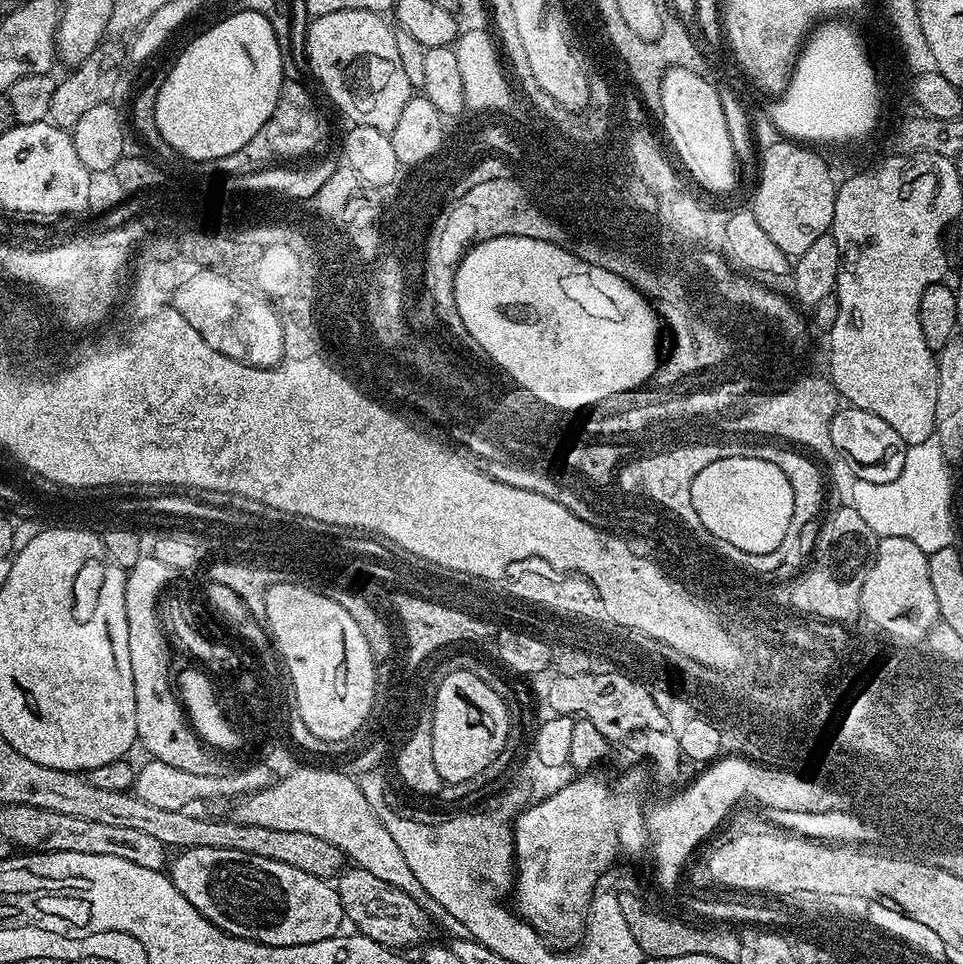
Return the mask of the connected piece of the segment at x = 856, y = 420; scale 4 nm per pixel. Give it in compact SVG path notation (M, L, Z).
M844 406L837 409L829 428L831 444L844 460L855 479L868 482L892 482L905 465L908 446L896 430L882 418L861 408Z

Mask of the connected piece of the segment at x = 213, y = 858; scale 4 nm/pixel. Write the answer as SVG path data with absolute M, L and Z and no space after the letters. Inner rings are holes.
M210 846L186 848L171 857L170 875L182 898L186 898L186 902L190 902L198 914L231 936L256 940L266 946L306 946L310 942L328 940L341 931L340 920L344 911L333 885L327 880L319 880L314 874L286 866L286 862L274 862L274 858L242 854L242 850L214 850ZM292 907L304 907L304 924L292 921Z

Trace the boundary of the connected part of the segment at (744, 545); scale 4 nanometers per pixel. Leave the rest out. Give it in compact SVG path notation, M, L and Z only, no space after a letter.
M726 457L720 461L713 461L705 468L699 469L698 474L692 483L692 501L694 502L694 510L698 510L698 516L702 520L702 525L706 526L706 530L714 534L716 538L722 538L725 542L730 542L730 546L736 546L740 551L748 551L750 554L764 555L770 554L776 550L789 529L791 515L794 514L794 491L791 490L791 484L786 474L782 472L774 464L774 462L763 461L762 458L756 457Z

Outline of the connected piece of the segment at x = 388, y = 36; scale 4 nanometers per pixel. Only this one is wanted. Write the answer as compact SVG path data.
M370 10L322 14L311 21L304 48L308 51L309 70L348 122L372 126L388 134L398 122L398 114L402 114L406 102L412 99L414 89L398 58L393 25L384 20L387 19L381 13Z

